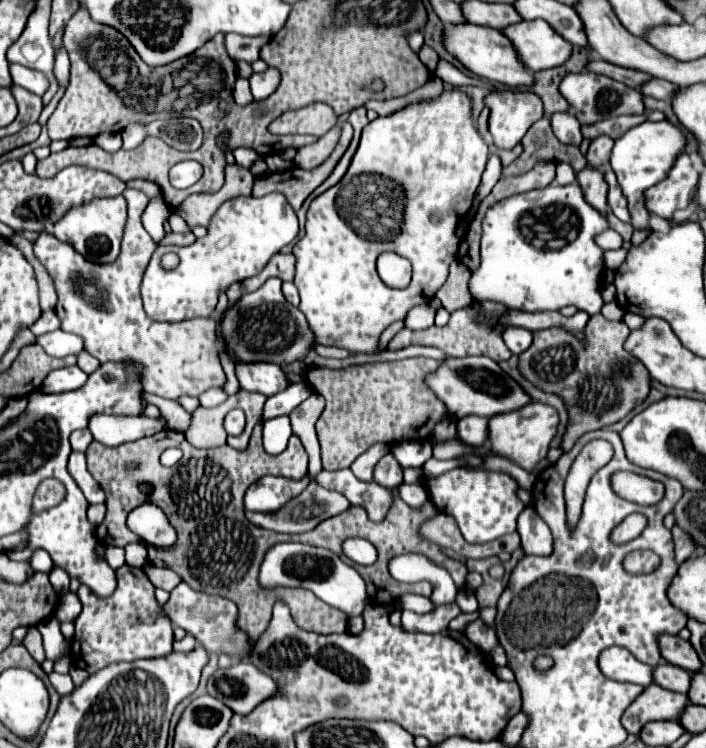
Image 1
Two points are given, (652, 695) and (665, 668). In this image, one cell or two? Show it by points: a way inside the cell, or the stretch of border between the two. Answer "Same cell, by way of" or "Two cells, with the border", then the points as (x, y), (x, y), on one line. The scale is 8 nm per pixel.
Two cells, with the border (653, 682), (660, 685), (661, 688), (668, 689), (668, 691), (687, 694)

